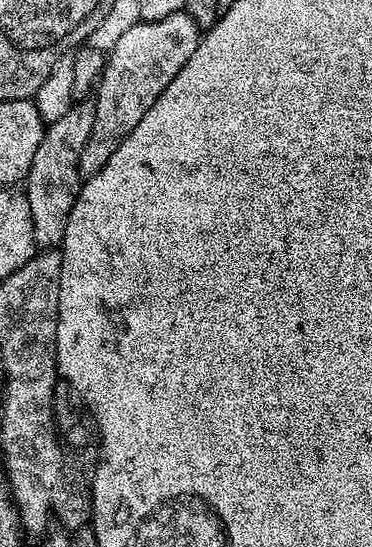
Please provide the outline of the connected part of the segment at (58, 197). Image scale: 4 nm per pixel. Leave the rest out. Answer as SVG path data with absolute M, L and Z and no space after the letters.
M93 98L71 104L64 116L47 126L46 136L36 149L24 191L32 210L34 242L39 248L53 248L61 244L68 215L81 189L79 157L83 153L85 143L88 143L95 119L96 107Z

